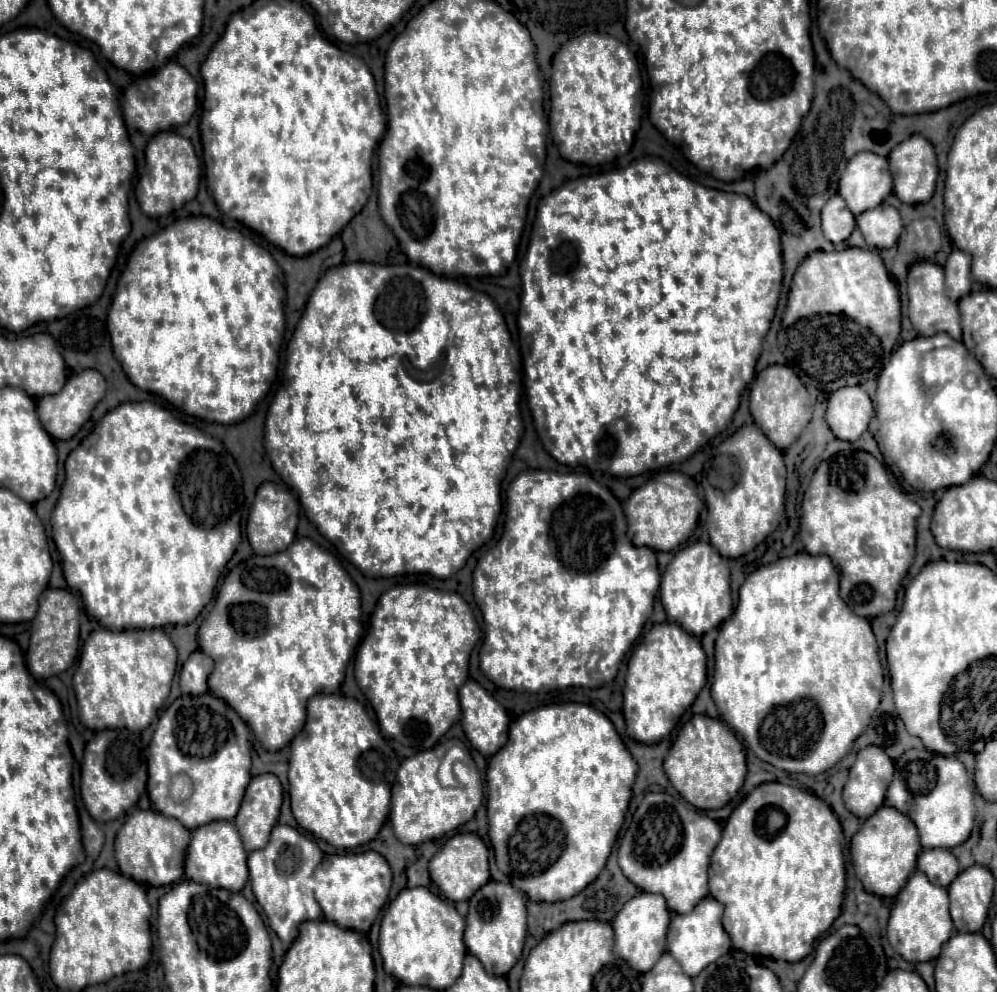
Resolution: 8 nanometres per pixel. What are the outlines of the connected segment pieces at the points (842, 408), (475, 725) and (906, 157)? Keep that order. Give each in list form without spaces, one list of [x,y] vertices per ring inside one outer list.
[[[846,386],[830,394],[826,422],[836,438],[856,442],[868,430],[872,416],[870,396],[860,386]]]
[[[474,680],[460,688],[462,728],[482,756],[494,756],[508,740],[506,710]]]
[[[914,134],[908,140],[900,142],[900,146],[896,146],[896,150],[892,150],[892,154],[888,156],[888,162],[890,162],[890,172],[894,178],[894,194],[904,204],[920,204],[932,198],[936,180],[938,180],[938,164],[936,164],[934,148],[924,136]]]

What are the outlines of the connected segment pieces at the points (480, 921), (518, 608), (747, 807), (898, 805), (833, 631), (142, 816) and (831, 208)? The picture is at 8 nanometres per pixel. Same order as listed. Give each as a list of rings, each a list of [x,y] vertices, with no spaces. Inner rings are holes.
[[[490,880],[488,886],[482,886],[470,898],[470,912],[466,916],[466,932],[464,944],[470,954],[474,954],[484,970],[494,976],[506,976],[512,966],[522,956],[524,940],[526,940],[526,906],[524,894],[518,892],[512,884]]]
[[[530,470],[512,480],[512,484],[506,490],[506,522],[504,522],[504,534],[498,540],[498,544],[482,556],[474,568],[474,600],[478,604],[480,598],[480,610],[484,614],[484,626],[486,626],[486,638],[482,644],[482,664],[480,670],[500,688],[508,690],[522,690],[522,692],[550,692],[558,688],[598,688],[592,680],[586,664],[592,652],[602,652],[612,656],[612,660],[622,660],[624,654],[630,652],[632,644],[640,636],[644,622],[652,614],[654,596],[660,586],[660,572],[656,564],[656,552],[648,548],[632,546],[632,542],[624,536],[626,534],[626,518],[622,512],[620,502],[616,496],[606,488],[600,486],[592,476],[588,474],[558,474],[552,470]]]
[[[768,782],[754,788],[725,821],[722,840],[716,846],[708,868],[710,894],[724,904],[722,926],[728,932],[732,946],[746,954],[786,962],[806,958],[816,940],[832,926],[842,910],[846,890],[842,842],[844,834],[836,814],[812,792],[780,782]]]
[[[908,750],[896,760],[896,774],[888,788],[886,804],[908,814],[920,832],[920,844],[930,848],[954,848],[968,840],[974,826],[974,794],[962,762],[926,750]]]
[[[800,552],[754,570],[738,592],[738,606],[716,638],[712,700],[722,720],[734,728],[764,762],[802,774],[822,774],[838,764],[868,728],[882,698],[884,674],[870,622],[852,614],[838,596],[838,570],[830,558]]]
[[[134,808],[128,814],[124,826],[116,834],[114,856],[124,876],[144,886],[164,886],[164,884],[174,884],[184,876],[188,842],[190,842],[190,832],[178,820],[166,818],[164,814],[154,810]]]
[[[838,194],[832,196],[822,210],[824,236],[832,244],[840,244],[852,234],[854,228],[856,228],[856,220],[854,220],[854,214],[848,210],[844,198],[840,198]]]

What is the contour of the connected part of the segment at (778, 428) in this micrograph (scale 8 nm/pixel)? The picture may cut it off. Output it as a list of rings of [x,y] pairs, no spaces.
[[[778,364],[768,366],[766,370],[762,370],[756,376],[750,388],[750,412],[752,412],[756,426],[768,436],[768,440],[778,450],[786,450],[790,444],[794,444],[800,432],[804,430],[804,426],[812,418],[808,390],[804,388],[800,378],[796,378],[796,374],[788,366],[778,366]]]

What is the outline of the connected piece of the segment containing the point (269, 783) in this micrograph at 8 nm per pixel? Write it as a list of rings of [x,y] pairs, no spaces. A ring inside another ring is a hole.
[[[274,774],[254,776],[248,784],[240,812],[234,818],[240,838],[248,852],[264,848],[280,816],[282,784]]]

